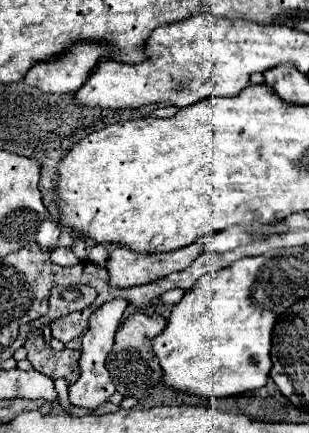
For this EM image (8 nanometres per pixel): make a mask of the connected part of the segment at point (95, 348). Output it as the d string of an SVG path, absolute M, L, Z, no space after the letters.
M112 300L112 302L106 302L102 304L90 318L88 322L88 330L84 332L82 336L82 356L80 356L80 378L78 382L74 382L68 392L70 392L70 402L74 406L80 406L80 408L86 408L86 410L96 410L100 404L108 402L110 396L116 392L114 384L112 384L112 378L110 378L110 372L106 370L106 358L114 346L114 334L116 334L116 328L118 328L118 322L126 310L128 302L126 300Z

